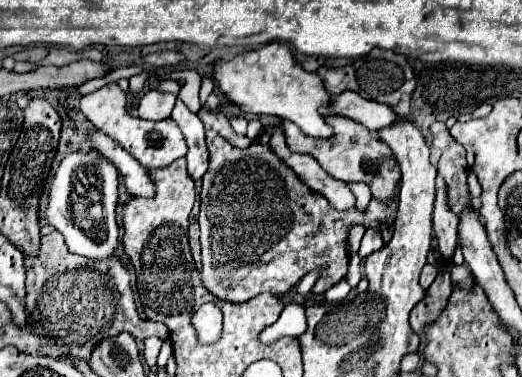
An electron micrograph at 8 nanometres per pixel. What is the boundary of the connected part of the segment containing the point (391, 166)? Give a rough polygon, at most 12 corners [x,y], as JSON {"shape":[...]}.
{"shape":[[329,114],[331,138],[279,120],[291,152],[311,154],[333,178],[365,182],[389,200],[401,180],[385,142]]}

